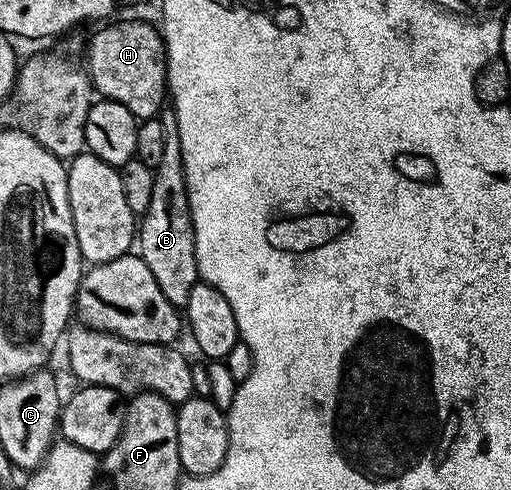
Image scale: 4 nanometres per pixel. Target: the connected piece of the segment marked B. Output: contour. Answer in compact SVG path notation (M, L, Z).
M171 108L162 109L159 117L167 144L153 171L151 205L139 218L139 257L147 264L147 268L151 268L151 276L155 276L155 284L159 284L163 296L167 296L173 306L184 308L187 296L191 296L191 288L199 280L195 260L195 232L191 224L189 189L183 172L183 148L179 144L177 117Z

